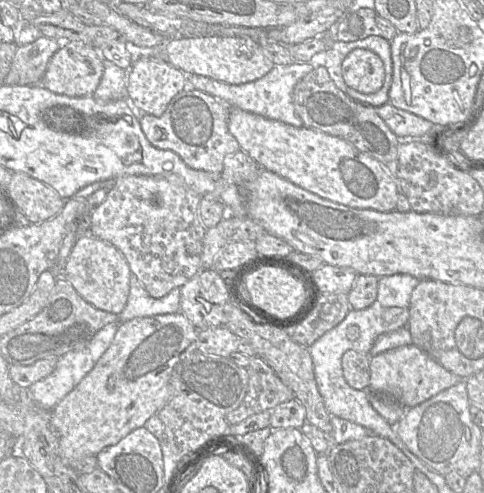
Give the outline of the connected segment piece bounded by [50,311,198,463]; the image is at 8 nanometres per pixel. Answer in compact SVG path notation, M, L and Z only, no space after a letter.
M180 311L170 314L138 317L126 322L119 322L117 331L110 346L98 359L92 370L50 411L50 425L58 437L62 457L65 458L68 463L71 463L87 455L97 455L102 449L118 443L131 431L144 427L146 421L151 416L157 415L167 403L170 396L170 378L172 371L178 362L197 350L197 340L198 329L196 329Z

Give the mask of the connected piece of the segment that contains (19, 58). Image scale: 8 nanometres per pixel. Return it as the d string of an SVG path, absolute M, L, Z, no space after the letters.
M41 36L30 44L18 46L4 84L41 84L49 60L61 45L59 40Z

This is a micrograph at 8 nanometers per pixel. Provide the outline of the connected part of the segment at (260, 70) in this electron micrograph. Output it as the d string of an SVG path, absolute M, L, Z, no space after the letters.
M196 36L196 37L166 37L162 45L162 58L169 64L181 70L186 75L200 75L227 84L245 84L265 76L274 63L263 51L256 39L239 36Z

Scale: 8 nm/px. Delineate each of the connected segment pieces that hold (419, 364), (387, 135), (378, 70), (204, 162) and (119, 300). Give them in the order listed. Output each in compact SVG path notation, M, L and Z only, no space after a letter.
M413 344L387 350L369 360L368 392L390 396L404 408L417 406L460 380Z
M325 66L314 68L299 80L292 96L295 111L304 126L319 129L348 141L360 152L378 160L390 176L397 181L398 137L379 117L374 107L351 99L339 90Z
M354 49L342 63L346 85L362 94L375 94L383 86L385 67L380 57L366 49Z
M187 86L170 101L163 115L139 114L139 122L152 146L173 151L191 169L221 174L225 157L240 150L228 129L229 111L229 106L212 95Z
M84 233L76 239L62 277L93 307L118 315L127 303L131 273L126 259L115 246Z

